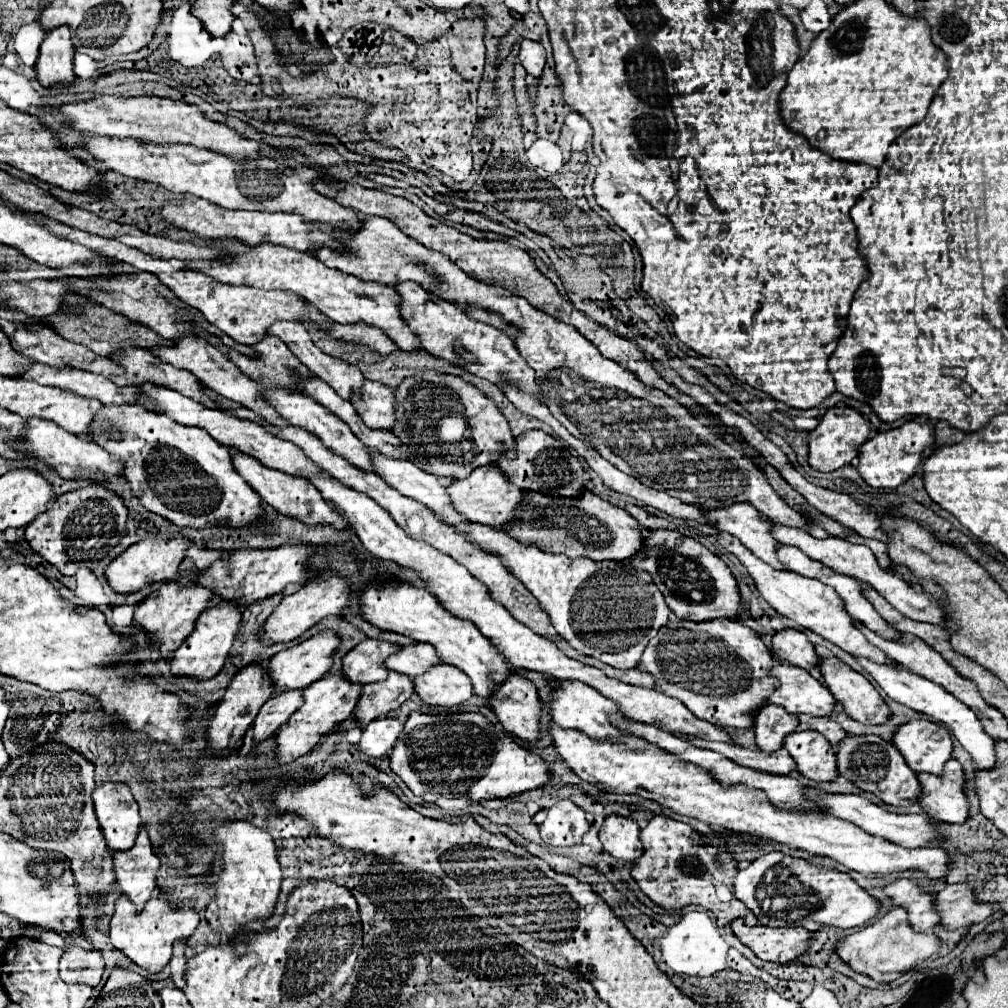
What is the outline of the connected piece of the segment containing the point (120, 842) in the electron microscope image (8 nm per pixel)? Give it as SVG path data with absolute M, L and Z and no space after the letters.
M105 782L93 790L93 802L109 850L129 850L141 826L131 788L125 782Z

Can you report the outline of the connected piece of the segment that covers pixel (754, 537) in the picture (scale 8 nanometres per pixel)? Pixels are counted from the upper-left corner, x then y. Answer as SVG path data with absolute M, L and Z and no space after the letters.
M737 502L727 508L703 510L705 518L715 522L719 530L725 530L739 538L759 560L767 562L773 568L781 568L781 562L775 556L777 540L769 532L767 518L747 502Z

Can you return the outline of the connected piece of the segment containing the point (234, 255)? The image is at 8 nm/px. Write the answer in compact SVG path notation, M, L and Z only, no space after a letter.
M213 238L207 244L217 248L221 252L221 258L183 262L189 270L203 272L223 284L245 284L245 286L265 288L265 290L275 288L275 290L295 292L301 298L305 298L307 302L311 302L321 314L325 314L333 322L339 322L339 324L363 322L369 326L377 326L401 350L419 350L421 348L421 344L417 342L417 336L407 328L405 320L399 314L397 294L391 286L385 286L379 282L365 282L351 274L343 274L341 270L325 266L313 254L299 252L299 250L279 246L273 242L259 242L255 246L249 246L235 238Z

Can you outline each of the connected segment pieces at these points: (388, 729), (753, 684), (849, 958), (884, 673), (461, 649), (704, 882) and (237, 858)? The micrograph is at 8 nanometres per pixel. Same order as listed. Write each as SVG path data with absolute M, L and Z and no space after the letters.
M377 718L373 722L367 724L367 728L363 728L363 736L359 740L359 750L365 756L387 756L391 752L391 748L395 746L399 734L403 730L403 724L395 718Z
M717 618L691 622L691 628L661 626L637 668L655 678L655 688L661 694L681 700L697 718L717 726L751 728L753 714L777 686L777 680L767 674L773 664L773 656L757 632L739 620Z
M901 906L891 908L885 916L877 918L873 924L865 926L863 930L847 936L845 940L835 944L835 952L855 970L861 974L871 976L877 982L891 982L899 974L911 970L913 966L925 962L931 954L935 954L941 946L939 936L935 934L921 934L915 932L907 920L907 910Z
M855 656L855 660L863 666L863 670L867 670L873 680L885 690L885 694L921 714L927 714L929 718L937 720L939 724L947 726L953 736L961 742L961 746L971 754L973 762L977 768L993 768L995 766L995 750L993 750L993 738L989 734L985 734L981 722L977 720L977 716L971 712L969 706L965 706L961 700L957 700L953 694L945 692L939 684L911 672L909 668L905 666L899 666L897 662L889 662L889 664L877 664L869 658L863 658L863 656Z
M385 578L377 586L367 586L365 594L361 596L361 614L367 622L379 626L381 630L393 630L409 636L415 642L433 644L445 664L457 666L471 678L473 692L481 698L489 698L493 690L511 676L511 666L507 658L497 650L497 646L493 646L491 640L485 638L473 622L455 618L441 606L441 602L437 602L431 592L423 588L399 584L393 578Z
M665 814L653 816L649 824L641 830L641 842L645 852L631 870L631 876L637 880L639 888L665 910L697 904L713 912L719 926L727 926L739 916L749 926L757 926L759 918L753 914L753 910L749 910L745 902L733 896L733 888L727 888L739 872L735 856L729 852L703 854L703 848L697 846L697 842L691 842L691 838L697 838L697 832L689 824L673 820Z
M231 820L213 830L213 842L223 846L223 870L217 876L217 882L211 884L215 890L211 902L207 904L203 918L211 924L215 932L227 932L233 938L237 932L245 930L245 922L255 918L271 916L275 900L281 888L281 868L277 862L277 848L273 838L263 830L253 826L247 820Z

